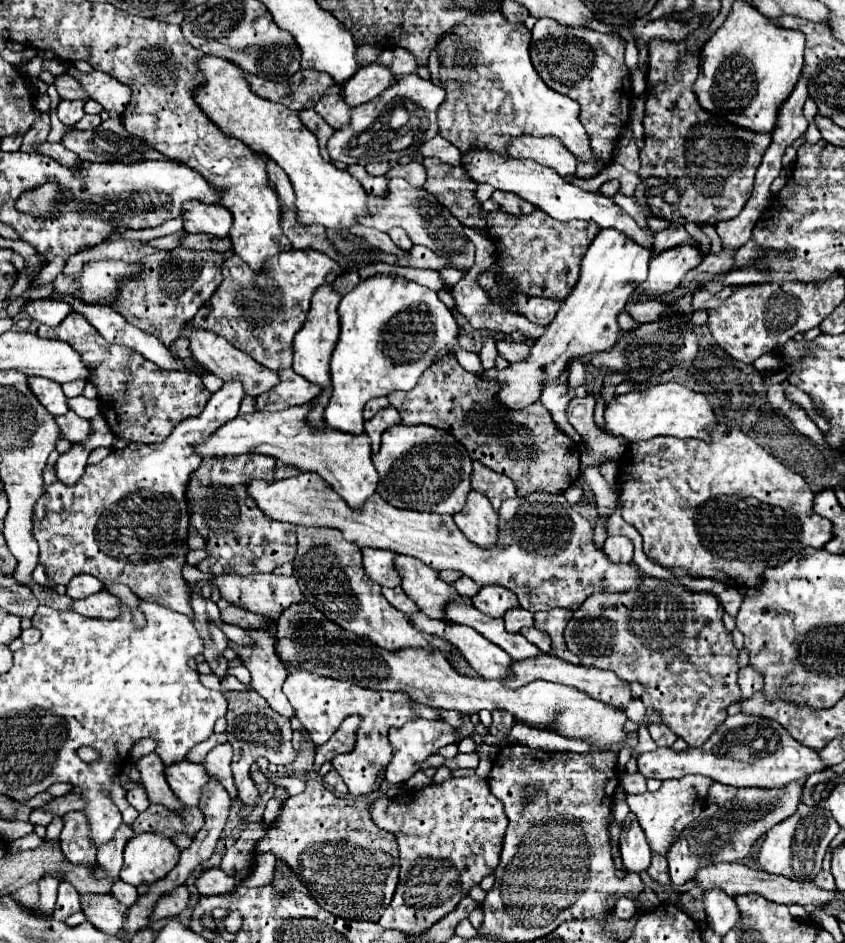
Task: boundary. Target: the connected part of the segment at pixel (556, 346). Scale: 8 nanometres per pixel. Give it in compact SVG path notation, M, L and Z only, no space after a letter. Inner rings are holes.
M614 228L600 230L582 260L576 288L562 302L556 318L546 326L542 338L534 342L530 356L526 356L522 362L510 364L504 370L492 368L482 374L482 378L502 384L498 390L498 402L508 410L522 410L540 398L542 384L558 380L574 360L580 360L592 352L612 350L622 334L616 318L624 310L624 304L632 296L634 288L646 280L650 256L652 250L638 244L630 236Z

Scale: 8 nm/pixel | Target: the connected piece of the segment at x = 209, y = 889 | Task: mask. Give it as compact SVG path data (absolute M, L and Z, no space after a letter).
M210 868L204 870L198 878L196 878L196 888L200 892L200 896L214 896L214 894L226 894L226 890L234 890L236 882L230 880L226 874L220 872L220 868Z

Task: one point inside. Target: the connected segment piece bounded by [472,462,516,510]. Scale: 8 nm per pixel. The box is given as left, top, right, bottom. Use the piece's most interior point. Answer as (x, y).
(496, 487)

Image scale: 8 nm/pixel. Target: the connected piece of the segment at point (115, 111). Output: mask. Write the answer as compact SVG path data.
M70 66L68 74L74 76L82 84L88 98L92 98L104 106L104 110L110 114L110 118L122 116L122 112L130 100L130 88L122 86L116 78L110 78L108 74L102 74L100 70L78 72L74 66Z

